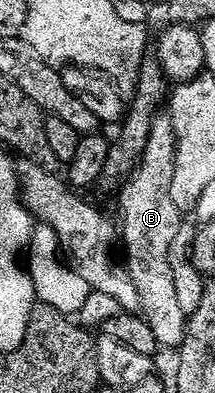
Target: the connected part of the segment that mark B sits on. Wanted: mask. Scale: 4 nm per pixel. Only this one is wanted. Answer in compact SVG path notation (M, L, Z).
M159 113L151 120L151 128L149 129L149 141L145 141L145 149L139 155L139 161L135 164L134 171L131 172L129 178L122 184L123 192L119 195L119 207L123 210L123 223L121 222L121 251L125 256L125 263L127 259L127 267L125 267L125 273L133 281L133 289L135 290L135 297L137 300L138 314L143 316L144 321L149 325L149 329L153 329L153 337L156 344L160 348L171 347L171 349L178 348L180 341L183 340L183 334L185 333L185 325L187 324L188 312L183 311L185 306L184 300L181 298L179 290L175 288L175 273L173 270L173 258L171 259L171 242L179 235L179 215L181 215L181 209L173 201L173 193L171 192L171 186L173 185L173 167L175 165L175 129L171 124L171 116L167 113Z

